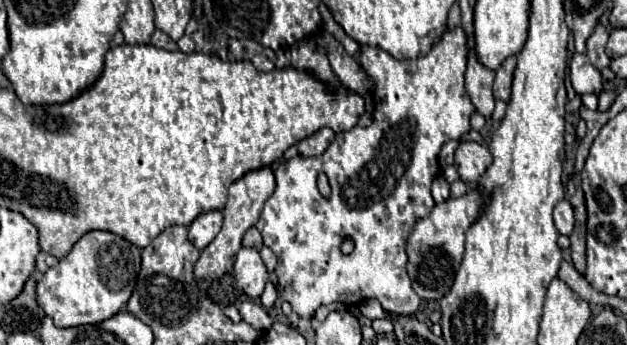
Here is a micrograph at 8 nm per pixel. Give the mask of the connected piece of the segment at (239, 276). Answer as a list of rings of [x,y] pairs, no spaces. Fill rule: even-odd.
[[[242,247],[238,251],[236,263],[234,263],[234,279],[248,297],[258,299],[262,295],[264,285],[268,281],[268,271],[256,249]]]

